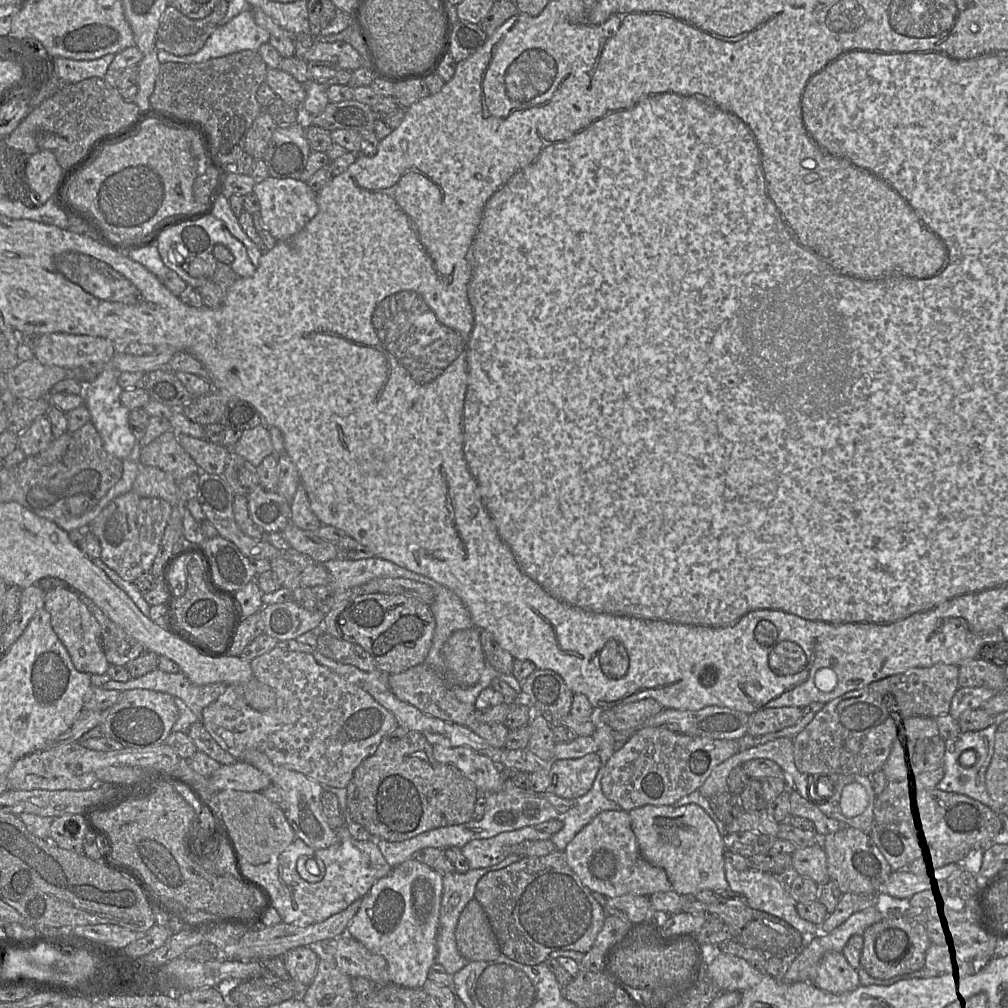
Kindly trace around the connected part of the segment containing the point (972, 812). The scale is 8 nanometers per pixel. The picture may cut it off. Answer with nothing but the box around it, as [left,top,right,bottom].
[898,787,1003,867]

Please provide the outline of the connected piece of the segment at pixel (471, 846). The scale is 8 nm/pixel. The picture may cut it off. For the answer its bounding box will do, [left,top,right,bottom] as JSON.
[461,826,552,869]

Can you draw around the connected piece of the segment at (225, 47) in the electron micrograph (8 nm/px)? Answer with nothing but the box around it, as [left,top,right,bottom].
[157,7,269,64]

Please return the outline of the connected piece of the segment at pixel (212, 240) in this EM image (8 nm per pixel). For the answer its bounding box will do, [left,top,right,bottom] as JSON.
[158,214,256,289]

